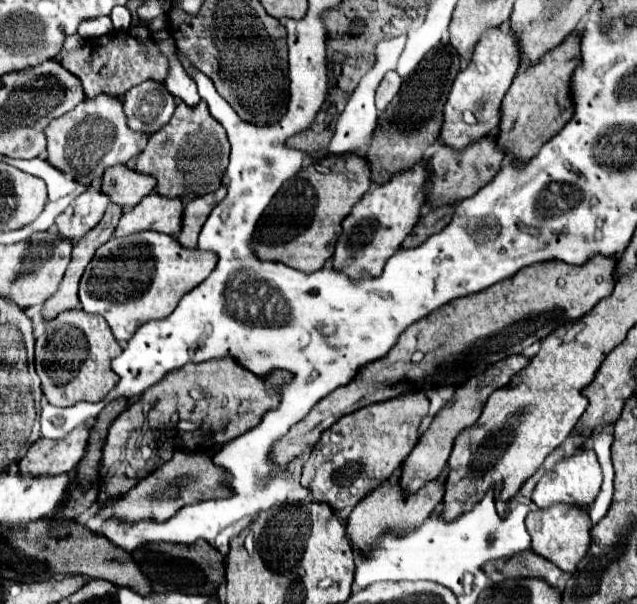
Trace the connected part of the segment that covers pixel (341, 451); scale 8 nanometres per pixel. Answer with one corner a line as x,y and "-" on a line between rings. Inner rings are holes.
408,393
384,403
376,403
344,417
332,429
344,435
340,445
316,445
310,459
302,467
302,487
306,487
314,501
328,503
334,513
352,509
360,499
374,491
380,483
390,479
408,453
418,443
420,421
428,413
428,399
424,393

